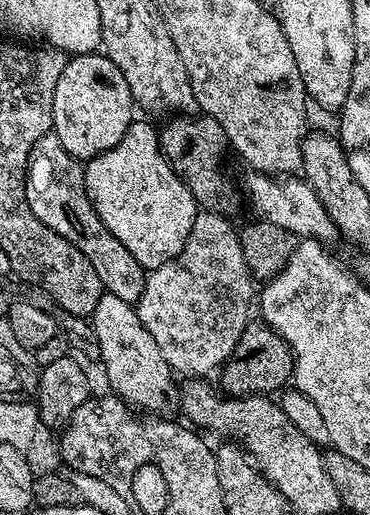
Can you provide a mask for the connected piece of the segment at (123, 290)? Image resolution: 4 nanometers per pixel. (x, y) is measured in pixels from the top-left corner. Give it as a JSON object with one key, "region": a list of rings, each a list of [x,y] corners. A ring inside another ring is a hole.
{"region":[[[48,134],[35,144],[31,151],[31,158],[27,166],[27,183],[23,186],[23,193],[31,214],[40,220],[49,230],[61,234],[74,248],[81,250],[85,258],[89,258],[89,266],[97,274],[106,291],[112,292],[117,298],[135,304],[143,293],[147,281],[147,272],[109,234],[105,222],[97,214],[87,196],[87,187],[83,177],[84,165],[70,156],[61,146],[61,142],[53,134]]]}

